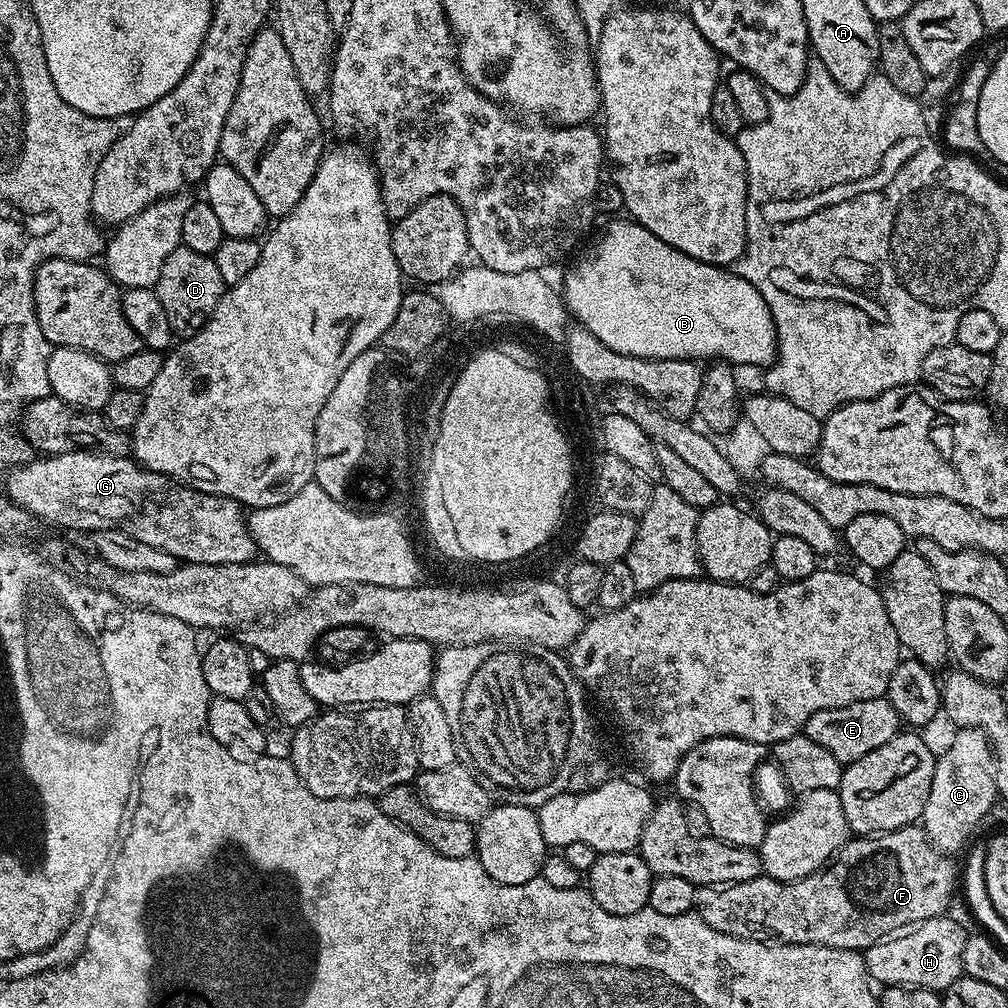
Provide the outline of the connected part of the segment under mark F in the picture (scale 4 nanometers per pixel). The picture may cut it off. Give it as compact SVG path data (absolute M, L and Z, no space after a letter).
M909 826L899 828L893 832L878 832L871 836L857 835L849 839L847 844L840 847L839 852L828 861L827 865L812 876L807 876L801 880L772 880L769 876L761 874L750 882L738 882L737 884L726 884L723 886L700 886L696 889L695 911L710 926L719 932L725 932L731 936L741 936L747 940L762 940L765 942L779 941L781 944L821 944L831 948L854 948L863 950L876 944L880 940L887 940L889 936L895 936L901 930L911 929L913 926L921 924L923 920L938 918L949 911L952 904L952 891L958 888L958 868L952 865L951 855L938 851L929 840L928 836L920 826Z

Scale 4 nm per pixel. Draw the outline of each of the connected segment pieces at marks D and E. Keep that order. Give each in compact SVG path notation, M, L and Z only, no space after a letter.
M179 247L166 258L166 266L162 266L162 274L156 283L156 293L166 310L166 318L170 318L170 326L177 337L193 336L203 328L212 317L226 291L222 282L222 274L218 274L218 266L213 257L206 254L194 254L194 250Z
M879 696L870 698L866 702L850 702L850 706L838 706L830 710L818 710L818 714L810 714L803 735L808 736L810 742L818 742L818 746L830 750L830 754L834 754L834 758L838 758L841 766L847 766L858 758L866 758L866 754L870 754L870 750L878 750L878 746L886 746L886 742L890 742L890 738L900 735L901 731L902 721L894 710L894 706L887 698Z

